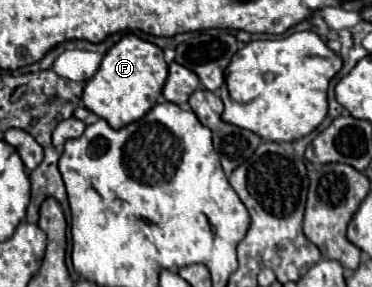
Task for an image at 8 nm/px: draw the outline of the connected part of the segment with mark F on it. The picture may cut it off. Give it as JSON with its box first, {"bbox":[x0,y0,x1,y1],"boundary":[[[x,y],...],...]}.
{"bbox":[81,34,167,128],"boundary":[[[127,34],[105,54],[95,76],[87,80],[81,100],[87,110],[107,120],[111,128],[123,128],[135,120],[141,120],[157,104],[165,80],[167,62],[163,58],[163,50],[137,38],[135,34]]]}

